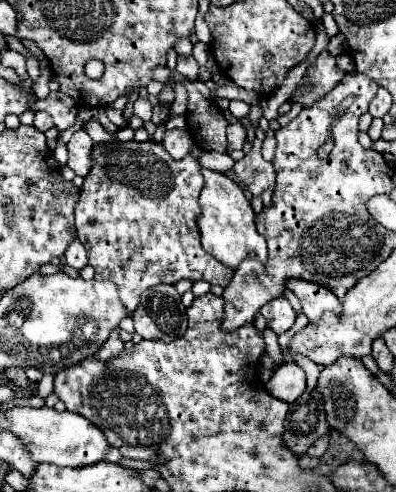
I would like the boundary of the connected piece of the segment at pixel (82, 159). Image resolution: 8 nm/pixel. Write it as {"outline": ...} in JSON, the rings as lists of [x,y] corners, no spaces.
{"outline":[[[83,129],[77,131],[67,143],[67,151],[69,151],[67,165],[75,171],[75,175],[87,177],[87,173],[91,171],[91,151],[93,151],[93,141],[87,135],[87,131]]]}

